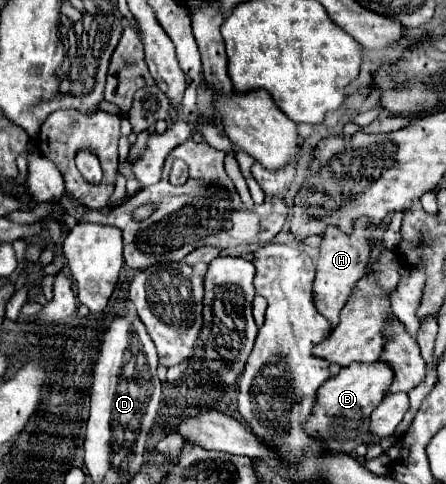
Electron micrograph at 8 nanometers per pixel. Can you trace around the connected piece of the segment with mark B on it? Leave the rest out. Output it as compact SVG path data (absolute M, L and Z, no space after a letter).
M351 363L351 367L341 369L337 377L329 377L327 383L319 387L313 413L303 425L305 433L327 445L331 453L353 453L355 447L363 443L371 411L383 401L391 383L393 371L387 363Z

